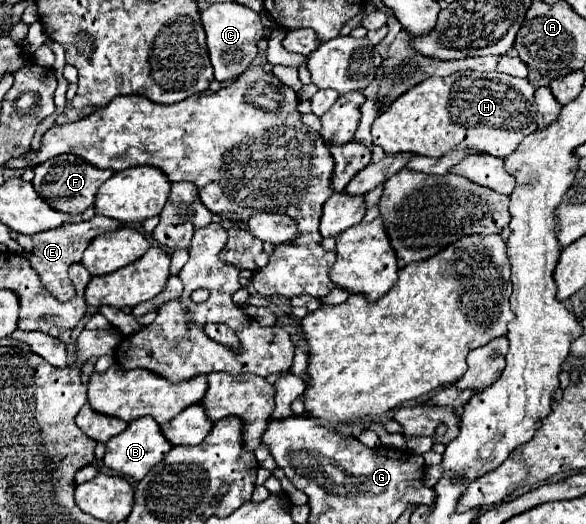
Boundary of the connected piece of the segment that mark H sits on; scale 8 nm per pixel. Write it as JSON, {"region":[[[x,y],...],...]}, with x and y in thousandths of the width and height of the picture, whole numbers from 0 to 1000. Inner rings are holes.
{"region":[[[775,139],[758,151],[727,151],[724,158],[703,166],[703,174],[683,181],[662,216],[645,219],[635,235],[635,261],[638,277],[648,277],[659,292],[706,292],[727,300],[751,300],[765,296],[775,284],[799,284],[816,292],[836,292],[843,300],[867,300],[881,288],[884,273],[918,246],[911,235],[915,223],[915,197],[911,197],[915,166],[901,151],[870,147],[860,139]]]}

